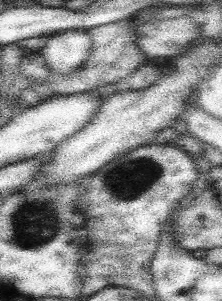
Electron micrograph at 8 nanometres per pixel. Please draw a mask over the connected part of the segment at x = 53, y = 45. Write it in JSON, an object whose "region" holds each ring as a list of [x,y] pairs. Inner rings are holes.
{"region":[[[65,30],[51,33],[41,53],[47,68],[67,75],[86,62],[91,49],[91,36],[87,31]]]}

